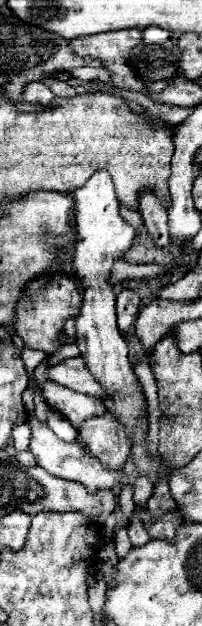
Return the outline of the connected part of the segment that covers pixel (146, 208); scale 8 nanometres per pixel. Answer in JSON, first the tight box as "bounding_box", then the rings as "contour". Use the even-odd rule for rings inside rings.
{"bounding_box":[140,192,170,246],"contour":[[[144,192],[140,196],[140,214],[142,214],[144,226],[152,234],[154,242],[160,244],[160,246],[166,246],[170,242],[168,214],[162,208],[160,198],[156,198],[152,192]]]}

